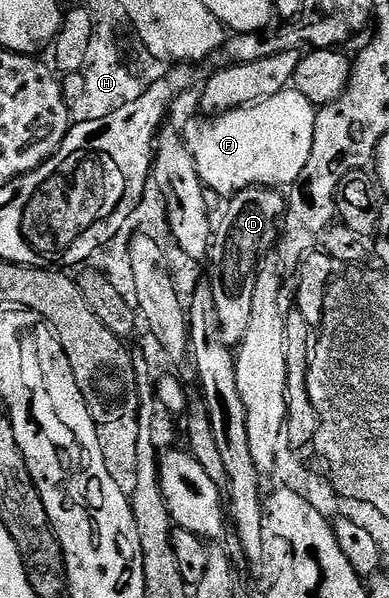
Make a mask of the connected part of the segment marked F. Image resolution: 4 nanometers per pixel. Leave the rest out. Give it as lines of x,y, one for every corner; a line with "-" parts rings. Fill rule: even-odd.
289,87
282,93
272,95
257,104
245,105
222,116
203,120
203,125
194,125
184,133
184,140
198,168
202,184
211,194
219,193
223,199
250,189
254,185
267,187
289,187
304,171
308,157
312,155
314,132
316,131
316,115
318,109
300,91

